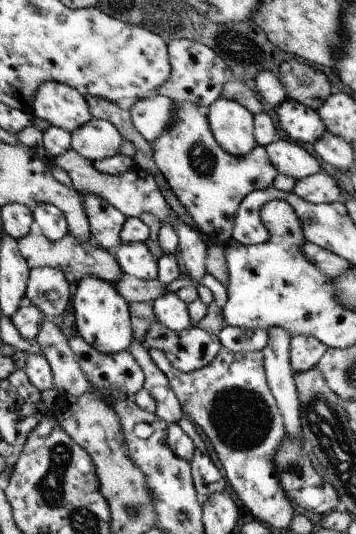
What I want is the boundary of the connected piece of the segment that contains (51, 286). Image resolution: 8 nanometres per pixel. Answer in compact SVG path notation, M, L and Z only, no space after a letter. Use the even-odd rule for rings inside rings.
M39 267L30 270L25 296L47 318L56 319L69 305L71 287L59 269Z

